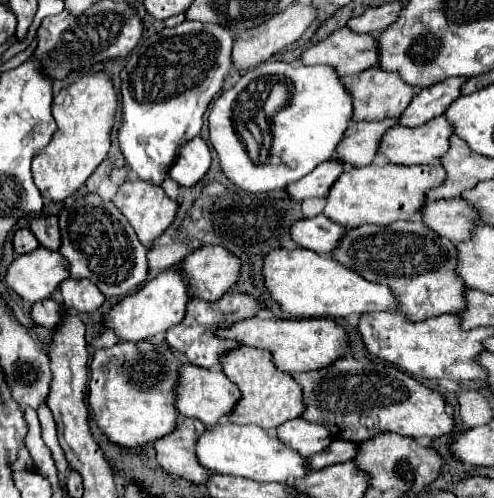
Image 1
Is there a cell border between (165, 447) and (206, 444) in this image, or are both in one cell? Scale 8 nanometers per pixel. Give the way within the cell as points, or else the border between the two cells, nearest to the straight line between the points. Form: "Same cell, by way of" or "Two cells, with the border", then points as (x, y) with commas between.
Two cells, with the border (205, 426), (203, 434), (199, 435), (198, 439), (195, 439), (194, 452), (199, 465), (202, 465), (209, 473)

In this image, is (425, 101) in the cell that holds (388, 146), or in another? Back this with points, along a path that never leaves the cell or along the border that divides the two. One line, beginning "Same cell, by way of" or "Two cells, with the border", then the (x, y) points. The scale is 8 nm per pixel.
Two cells, with the border (399, 125), (407, 127), (418, 127), (423, 123), (429, 122), (432, 118), (437, 118), (438, 116), (444, 115)

